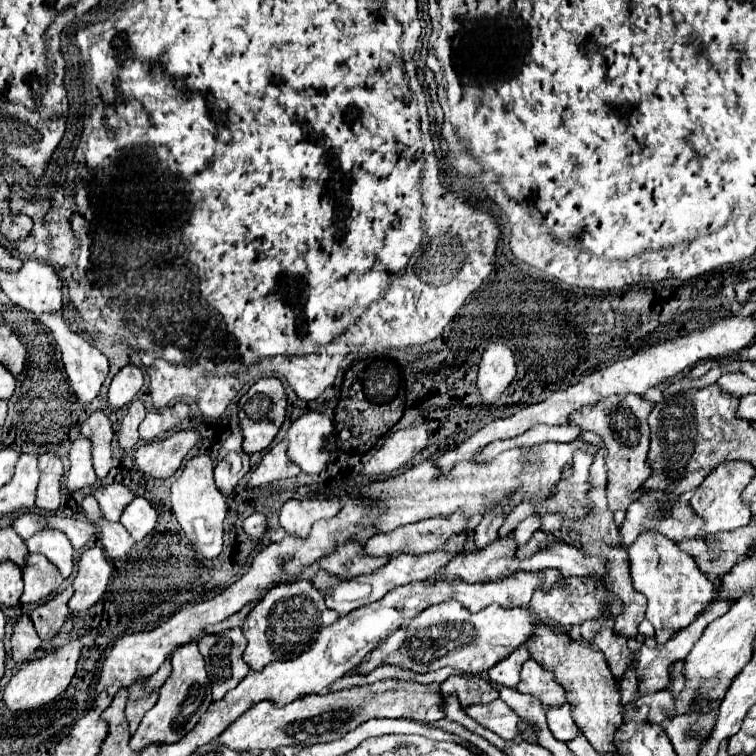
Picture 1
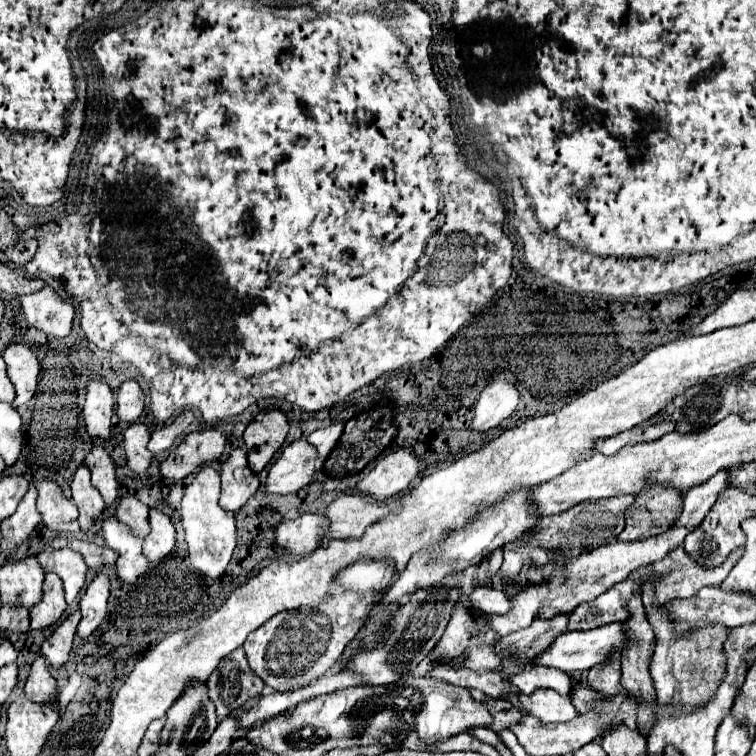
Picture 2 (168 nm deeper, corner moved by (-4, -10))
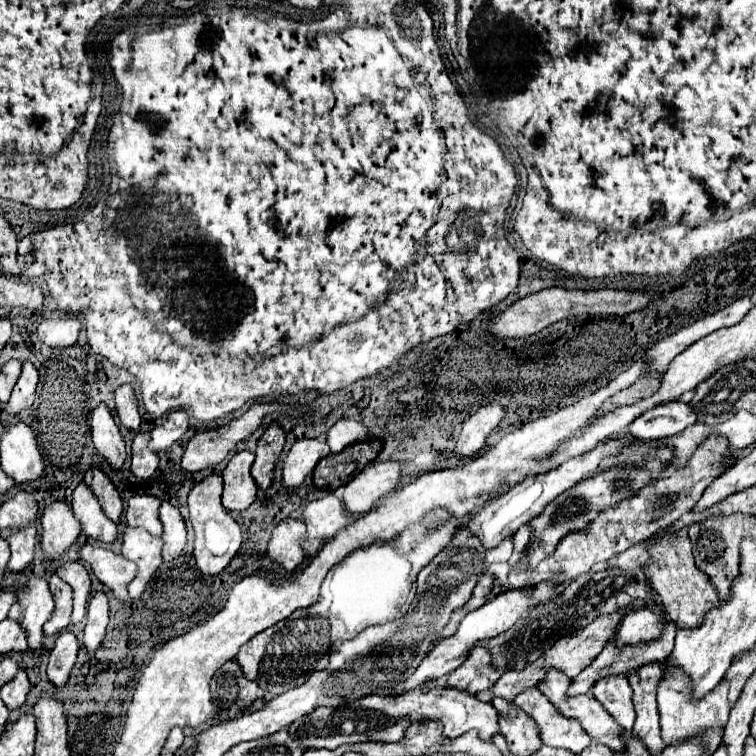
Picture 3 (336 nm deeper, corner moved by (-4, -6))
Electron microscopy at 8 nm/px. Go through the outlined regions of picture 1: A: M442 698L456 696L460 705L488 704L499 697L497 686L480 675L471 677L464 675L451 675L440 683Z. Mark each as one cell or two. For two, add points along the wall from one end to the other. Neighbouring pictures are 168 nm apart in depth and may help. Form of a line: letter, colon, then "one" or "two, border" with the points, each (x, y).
A: one

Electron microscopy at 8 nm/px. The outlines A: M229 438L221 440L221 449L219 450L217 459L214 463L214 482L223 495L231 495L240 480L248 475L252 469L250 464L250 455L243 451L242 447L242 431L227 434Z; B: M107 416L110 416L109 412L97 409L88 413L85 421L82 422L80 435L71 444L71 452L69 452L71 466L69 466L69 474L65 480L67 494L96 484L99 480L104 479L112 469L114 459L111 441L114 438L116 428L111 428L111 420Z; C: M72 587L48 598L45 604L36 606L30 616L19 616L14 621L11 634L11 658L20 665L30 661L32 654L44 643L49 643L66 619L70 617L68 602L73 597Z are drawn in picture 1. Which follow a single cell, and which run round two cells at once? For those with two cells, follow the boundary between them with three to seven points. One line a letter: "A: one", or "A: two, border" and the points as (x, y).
A: one
B: two, border (80, 435), (84, 435), (91, 443), (92, 466), (98, 480)
C: two, border (30, 616), (29, 619), (34, 630), (43, 643)

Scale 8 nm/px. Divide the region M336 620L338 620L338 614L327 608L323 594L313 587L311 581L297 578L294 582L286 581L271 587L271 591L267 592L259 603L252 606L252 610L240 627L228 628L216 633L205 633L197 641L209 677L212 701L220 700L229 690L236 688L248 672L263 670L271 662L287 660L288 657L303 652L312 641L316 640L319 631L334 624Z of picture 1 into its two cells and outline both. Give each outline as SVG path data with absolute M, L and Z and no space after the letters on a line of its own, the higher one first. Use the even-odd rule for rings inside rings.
M297 578L294 582L286 581L271 587L271 591L252 606L240 626L246 638L244 661L250 671L260 671L271 662L287 660L307 649L319 631L336 620L338 614L327 608L323 594L313 587L311 581Z
M242 628L205 633L197 641L210 681L212 701L220 700L236 688L250 669L244 661L246 638Z

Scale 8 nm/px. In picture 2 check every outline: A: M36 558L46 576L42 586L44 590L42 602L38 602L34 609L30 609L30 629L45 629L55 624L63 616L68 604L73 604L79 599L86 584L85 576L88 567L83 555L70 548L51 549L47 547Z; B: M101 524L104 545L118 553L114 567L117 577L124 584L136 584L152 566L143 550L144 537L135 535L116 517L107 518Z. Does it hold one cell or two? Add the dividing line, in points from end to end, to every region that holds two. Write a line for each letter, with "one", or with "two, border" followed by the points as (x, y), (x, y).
A: two, border (46, 573), (53, 572), (63, 583), (63, 597), (68, 603)
B: one

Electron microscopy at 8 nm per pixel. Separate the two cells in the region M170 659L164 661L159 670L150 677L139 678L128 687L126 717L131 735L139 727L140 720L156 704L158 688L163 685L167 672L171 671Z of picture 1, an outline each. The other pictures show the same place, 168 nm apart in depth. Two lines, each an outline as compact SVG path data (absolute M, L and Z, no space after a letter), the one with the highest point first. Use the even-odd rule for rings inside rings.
M170 659L164 661L164 664L161 665L159 670L155 672L152 676L148 677L148 682L146 682L145 689L148 692L158 691L163 685L164 679L167 677L167 672L171 671Z
M148 677L139 678L128 687L128 699L126 703L126 717L129 722L129 731L131 735L139 727L140 720L156 704L158 691L148 692L145 689Z

